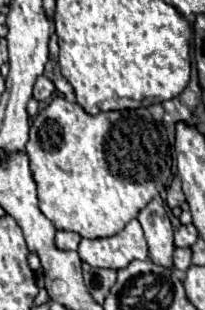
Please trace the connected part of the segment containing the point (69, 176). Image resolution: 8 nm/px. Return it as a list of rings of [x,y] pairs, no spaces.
[[[56,97],[32,119],[26,155],[30,159],[30,171],[38,187],[40,211],[58,229],[74,231],[88,239],[110,237],[122,231],[122,227],[134,219],[150,199],[158,197],[162,189],[166,189],[172,175],[170,145],[164,145],[162,135],[146,107],[90,115],[78,103]]]

